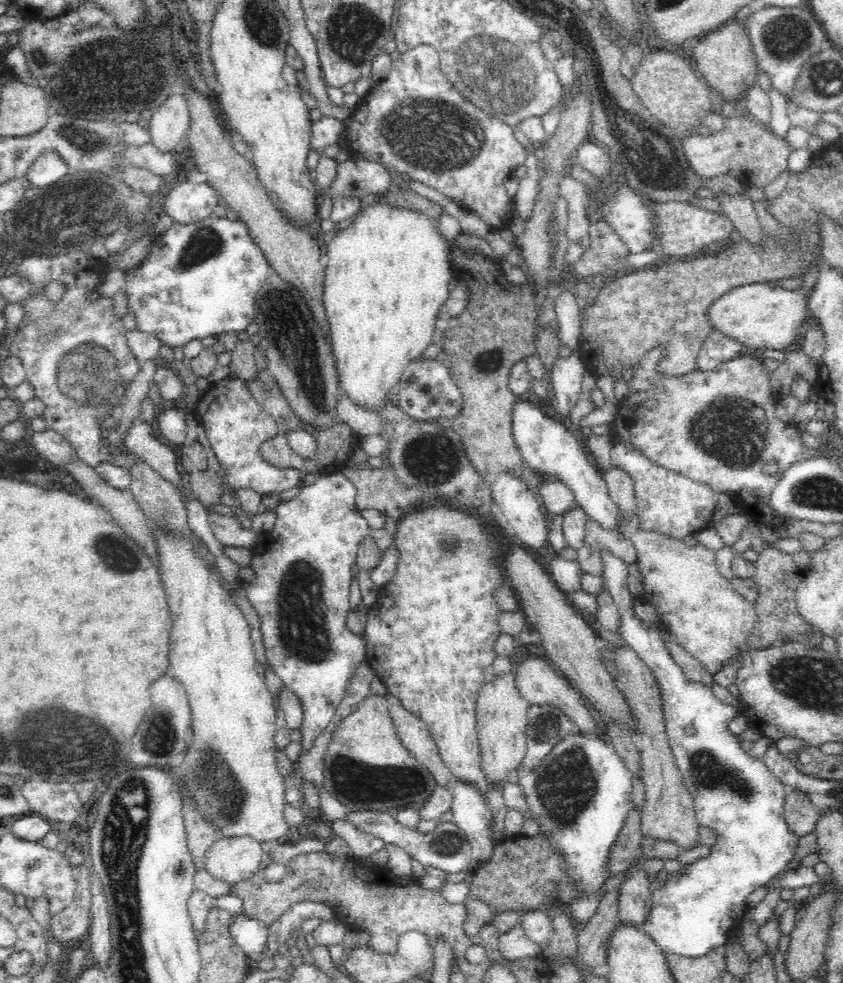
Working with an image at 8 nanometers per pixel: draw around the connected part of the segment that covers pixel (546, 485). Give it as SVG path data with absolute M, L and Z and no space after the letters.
M554 476L542 477L537 491L538 496L542 498L544 508L554 516L562 515L577 505L573 492Z

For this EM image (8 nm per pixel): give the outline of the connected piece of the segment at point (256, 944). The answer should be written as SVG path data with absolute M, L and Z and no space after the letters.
M244 913L234 915L229 926L230 934L247 957L260 961L269 935L268 925L262 921L246 916Z

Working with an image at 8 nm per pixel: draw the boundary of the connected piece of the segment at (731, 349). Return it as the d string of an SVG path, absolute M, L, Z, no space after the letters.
M713 329L706 337L698 353L698 364L695 371L714 371L722 362L730 361L740 356L750 356L754 359L772 359L784 362L783 350L770 348L750 348L740 344L737 340L724 336L719 330Z

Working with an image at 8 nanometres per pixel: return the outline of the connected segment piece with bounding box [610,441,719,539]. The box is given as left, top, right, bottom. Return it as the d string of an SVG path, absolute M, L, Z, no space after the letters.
M613 441L610 460L613 466L628 473L634 481L638 529L681 539L712 526L710 520L719 504L719 493L711 486L654 464L630 443Z

